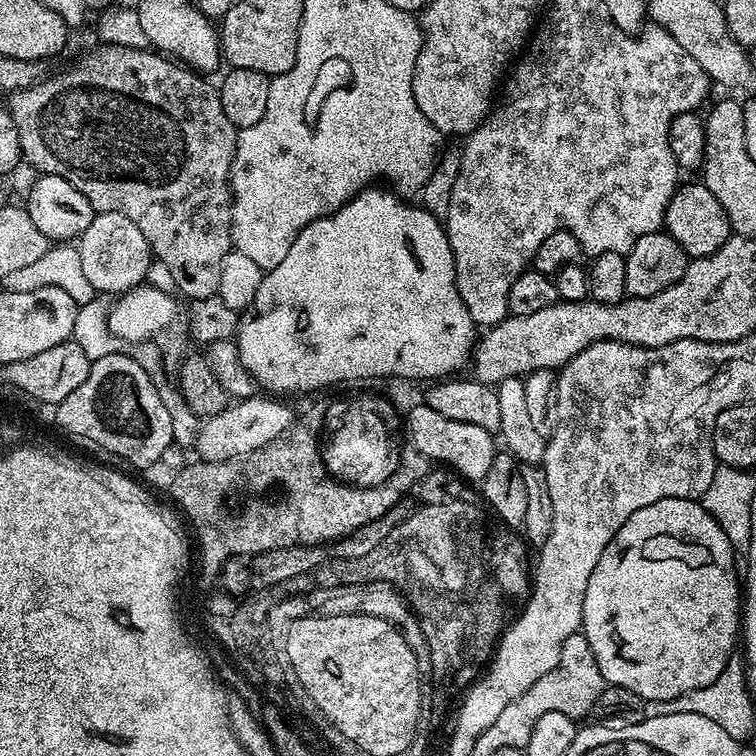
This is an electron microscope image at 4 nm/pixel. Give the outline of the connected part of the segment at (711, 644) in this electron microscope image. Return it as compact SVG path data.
M662 494L656 496L650 502L650 506L642 506L634 514L630 514L630 518L626 521L620 529L614 534L614 538L606 546L606 550L602 550L602 558L598 558L598 566L594 566L594 574L590 574L590 582L586 586L586 594L584 595L584 605L582 606L582 618L584 623L582 631L586 642L590 642L590 650L594 650L594 658L598 662L598 670L602 674L605 685L613 688L621 688L622 690L630 690L630 694L638 694L645 702L652 702L652 700L668 700L664 702L672 702L677 698L687 694L690 690L694 690L694 686L702 686L702 682L706 682L710 677L721 671L725 667L724 659L728 656L728 647L732 644L732 631L737 631L738 628L738 568L732 565L734 554L730 550L730 546L726 542L726 538L722 534L722 530L718 530L718 522L714 522L714 518L710 518L710 514L706 509L700 505L699 499L691 496L675 496L674 494Z

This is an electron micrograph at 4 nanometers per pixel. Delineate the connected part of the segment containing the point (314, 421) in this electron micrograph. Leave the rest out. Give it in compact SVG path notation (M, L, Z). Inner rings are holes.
M312 404L304 413L293 419L292 425L274 442L266 442L266 446L258 446L245 456L235 456L229 460L200 460L196 465L188 464L176 472L172 480L172 496L181 504L183 515L191 520L194 532L203 537L204 557L200 560L200 568L206 570L207 576L219 576L220 568L232 556L256 556L262 550L278 550L278 546L298 546L299 544L329 545L341 536L348 536L358 526L366 526L366 522L374 522L374 518L382 518L390 506L405 499L416 485L425 479L430 468L426 454L408 446L400 453L397 468L387 481L368 487L357 487L355 484L343 483L328 472L321 456L321 433L324 426L325 405ZM239 480L244 483L244 492L239 496Z

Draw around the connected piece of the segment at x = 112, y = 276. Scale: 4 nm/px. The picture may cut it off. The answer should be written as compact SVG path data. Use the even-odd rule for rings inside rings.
M101 212L78 238L82 271L98 294L118 296L139 287L149 275L152 261L149 243L130 218L117 212Z

